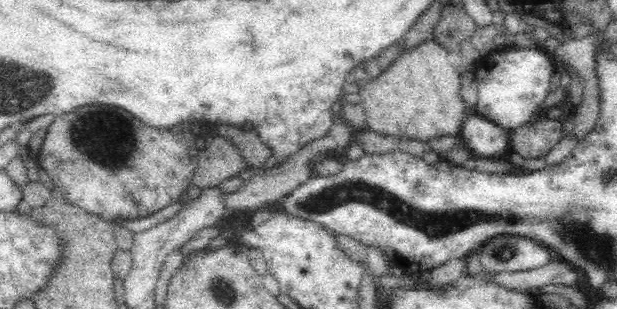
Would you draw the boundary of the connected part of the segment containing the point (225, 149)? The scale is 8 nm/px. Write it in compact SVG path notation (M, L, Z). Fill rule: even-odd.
M218 135L208 136L199 152L192 183L202 190L216 187L218 182L248 170L246 158L234 142Z

